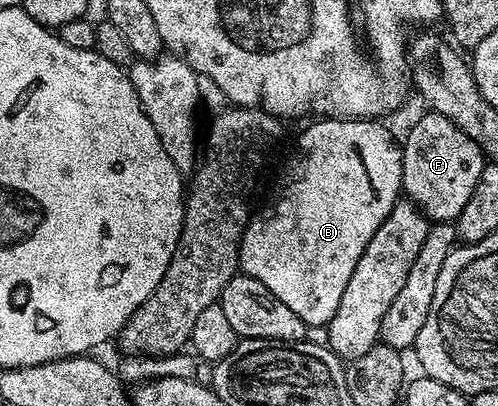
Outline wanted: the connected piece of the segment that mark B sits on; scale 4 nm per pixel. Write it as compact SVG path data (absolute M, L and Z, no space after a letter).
M324 117L321 123L312 123L300 135L300 140L296 143L296 160L292 163L292 168L288 171L288 176L284 179L284 184L280 187L280 192L276 195L273 203L268 203L260 212L253 214L248 220L248 227L244 231L244 236L240 242L240 265L239 270L243 274L254 277L278 297L278 301L283 301L293 313L298 313L302 317L305 328L320 327L327 328L330 317L334 317L334 312L338 309L338 301L342 301L342 292L346 289L346 281L350 281L350 273L354 273L354 265L358 265L358 257L370 245L370 237L378 233L378 225L386 221L390 209L401 198L404 182L402 181L402 161L404 152L401 144L392 140L392 135L383 127L383 122L371 119L354 119L351 117Z

